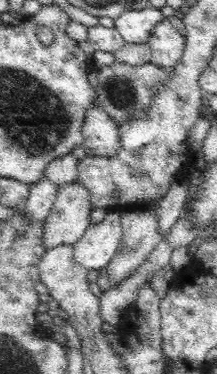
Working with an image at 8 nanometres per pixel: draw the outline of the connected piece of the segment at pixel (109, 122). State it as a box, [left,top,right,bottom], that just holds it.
[83,102,120,157]

